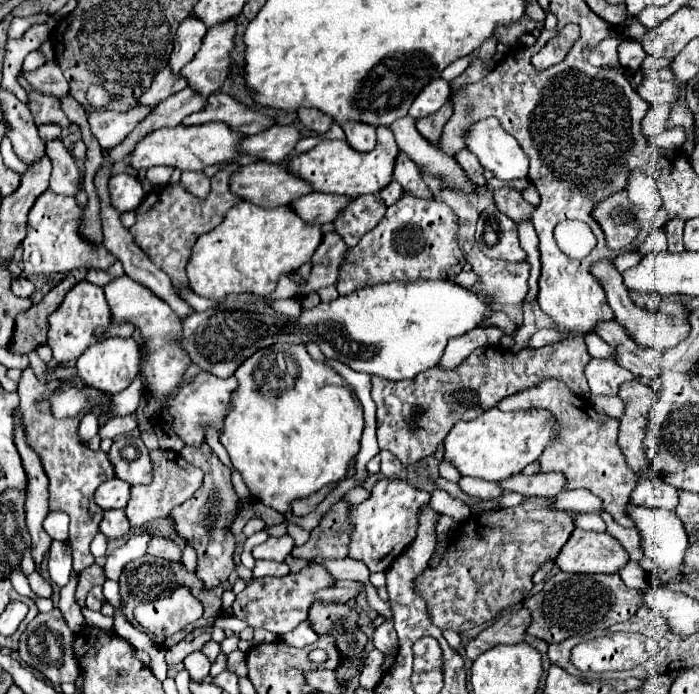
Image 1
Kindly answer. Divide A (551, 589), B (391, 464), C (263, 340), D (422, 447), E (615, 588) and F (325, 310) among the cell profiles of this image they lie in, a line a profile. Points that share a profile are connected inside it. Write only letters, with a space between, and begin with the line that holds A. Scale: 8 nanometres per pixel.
A E
B
C F
D

